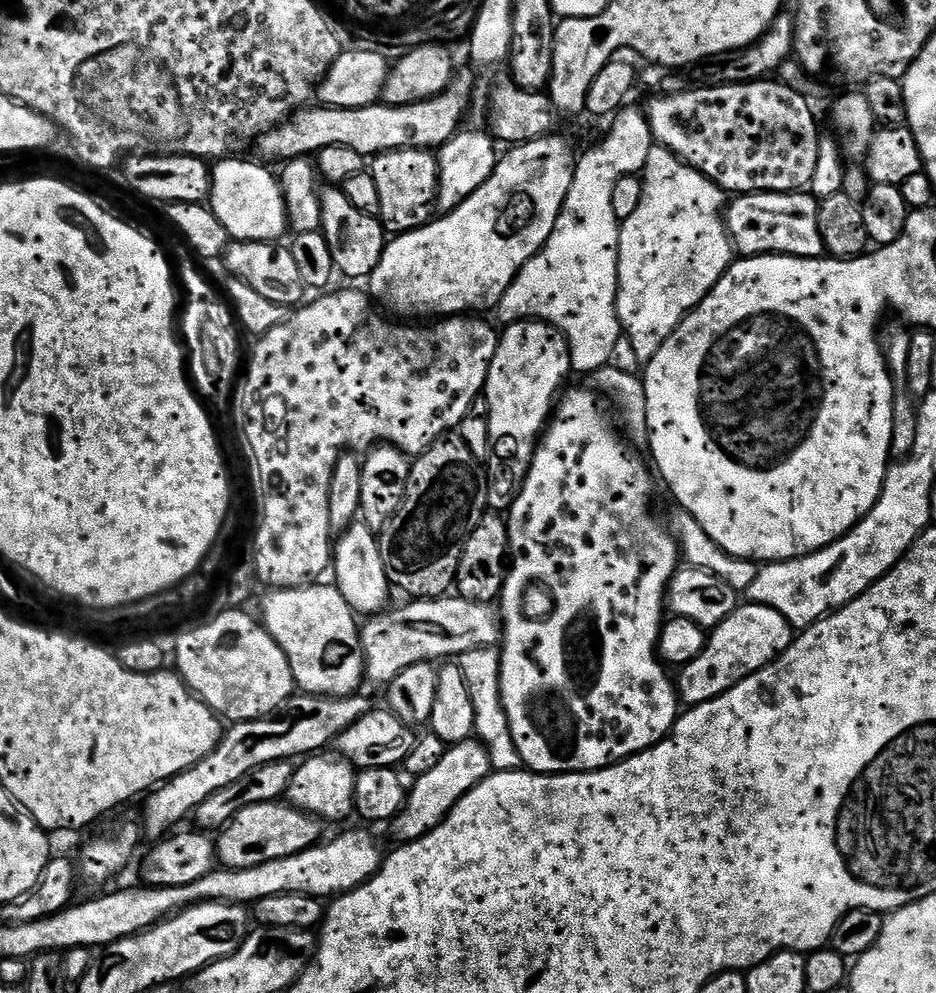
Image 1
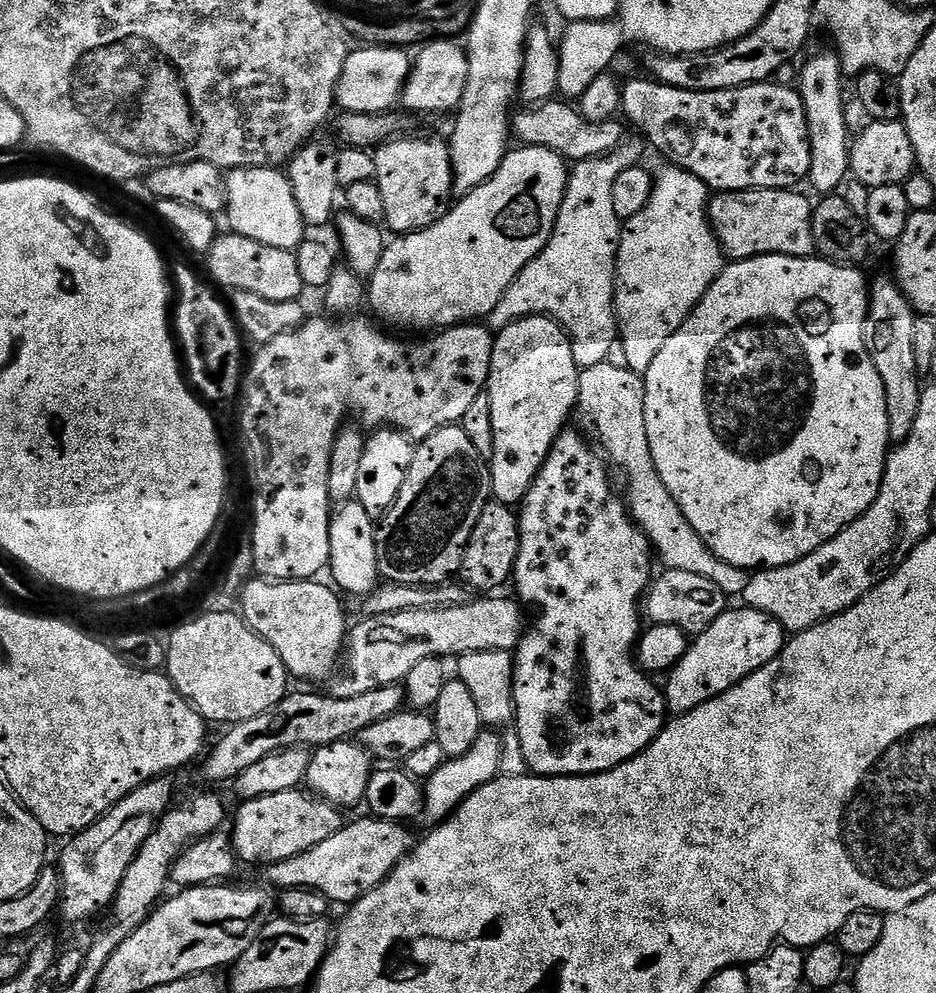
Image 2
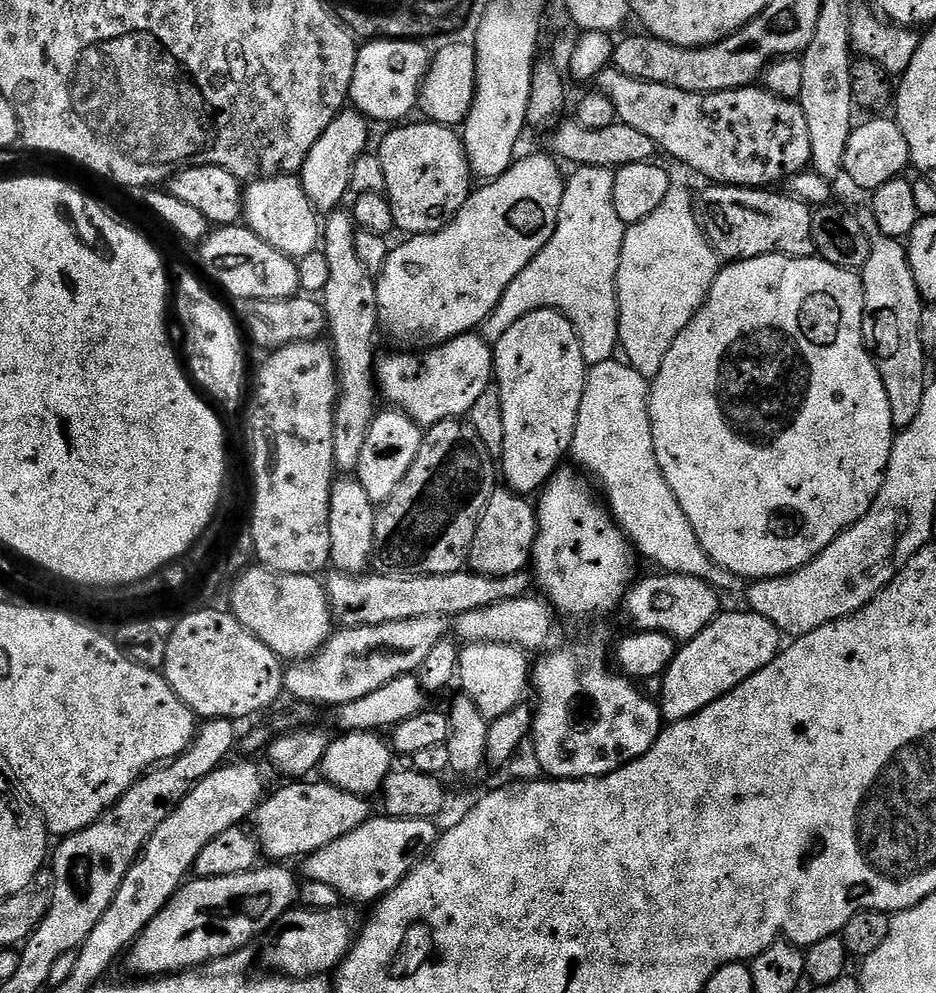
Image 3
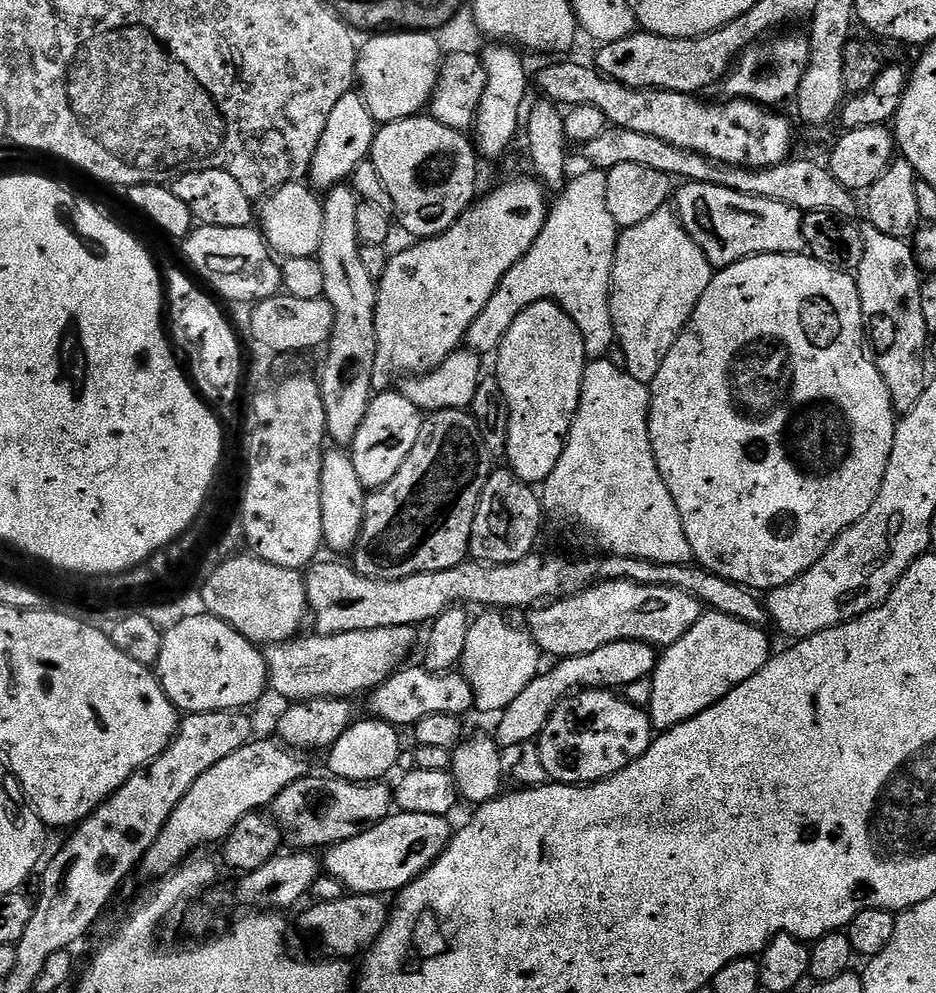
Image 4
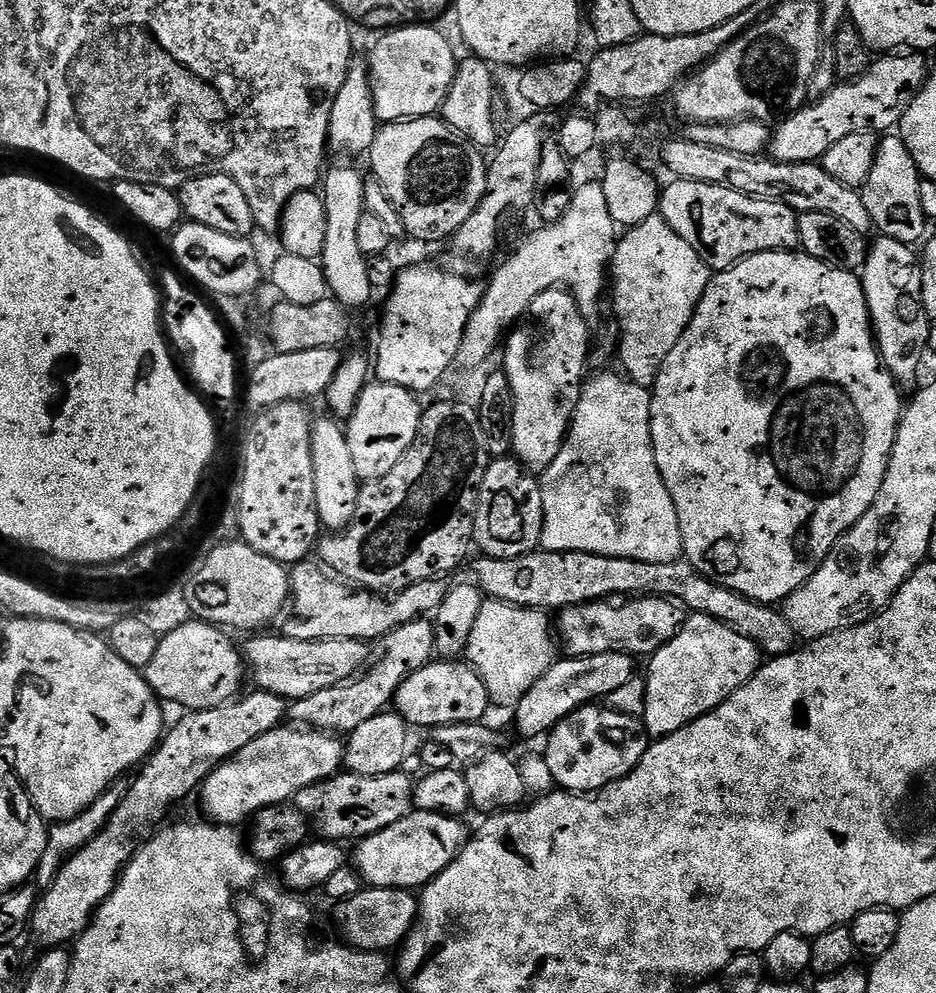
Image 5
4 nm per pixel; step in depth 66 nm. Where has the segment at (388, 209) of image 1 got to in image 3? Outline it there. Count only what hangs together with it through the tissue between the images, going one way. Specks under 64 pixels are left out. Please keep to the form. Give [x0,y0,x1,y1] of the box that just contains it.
[378,122,474,236]

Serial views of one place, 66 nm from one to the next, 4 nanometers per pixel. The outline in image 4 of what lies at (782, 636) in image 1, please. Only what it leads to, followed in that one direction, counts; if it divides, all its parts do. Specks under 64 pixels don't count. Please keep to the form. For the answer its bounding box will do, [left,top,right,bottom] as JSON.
[646,610,774,732]

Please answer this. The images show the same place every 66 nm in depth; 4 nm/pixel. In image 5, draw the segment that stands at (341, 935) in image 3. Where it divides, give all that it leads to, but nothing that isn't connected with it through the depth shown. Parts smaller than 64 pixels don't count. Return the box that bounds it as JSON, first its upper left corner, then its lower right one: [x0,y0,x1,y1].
[336,886,418,954]

